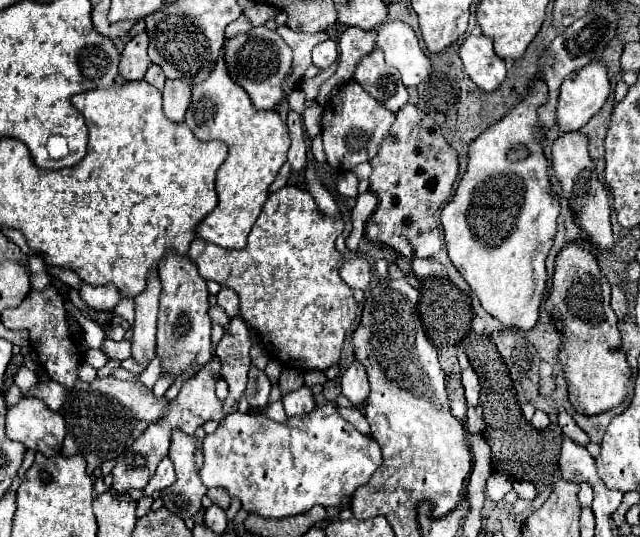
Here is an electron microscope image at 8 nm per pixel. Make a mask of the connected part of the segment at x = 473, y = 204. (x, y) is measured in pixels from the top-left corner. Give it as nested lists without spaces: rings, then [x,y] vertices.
[[[535,81],[531,93],[503,121],[469,145],[469,165],[455,197],[441,211],[441,225],[451,263],[479,297],[483,309],[505,327],[531,331],[547,287],[545,259],[557,233],[559,201],[551,191],[547,159],[535,131],[537,107],[547,101],[547,87]]]

